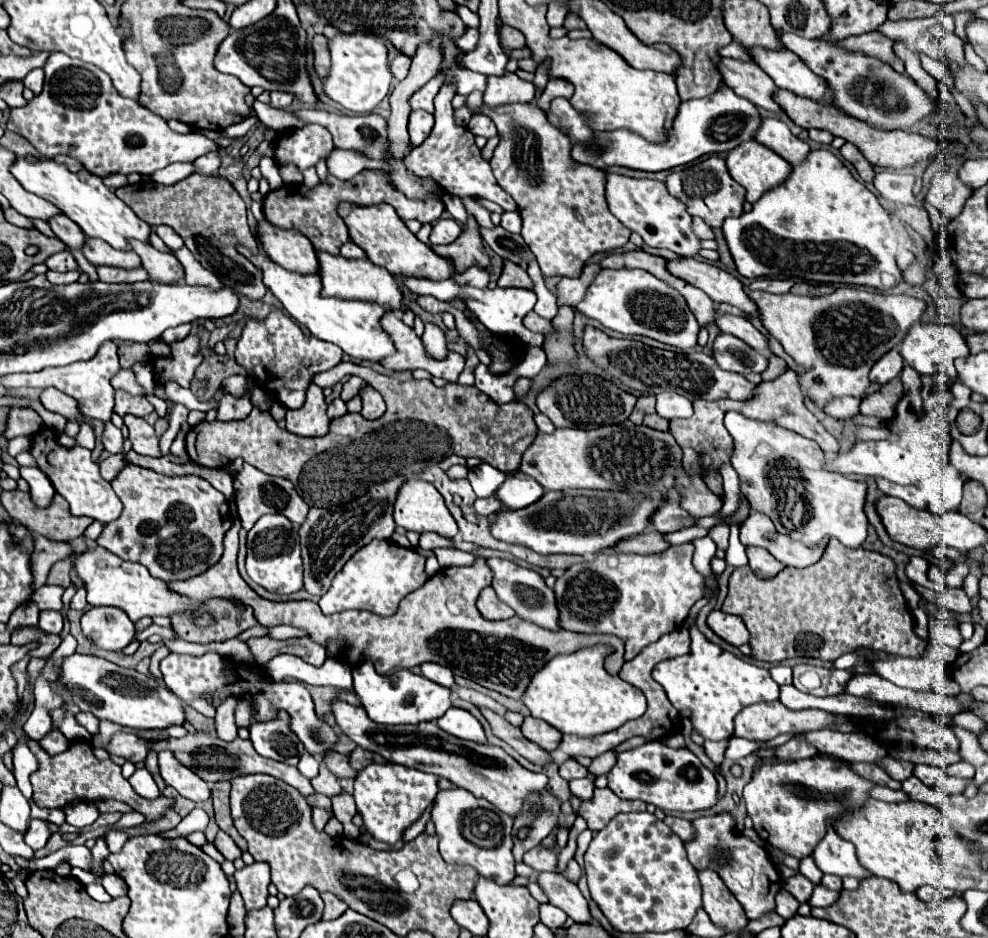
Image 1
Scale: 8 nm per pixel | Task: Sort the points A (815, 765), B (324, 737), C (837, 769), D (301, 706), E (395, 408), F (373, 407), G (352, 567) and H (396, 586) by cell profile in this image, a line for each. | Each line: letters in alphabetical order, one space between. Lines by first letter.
A C
B D
E
F
G H

